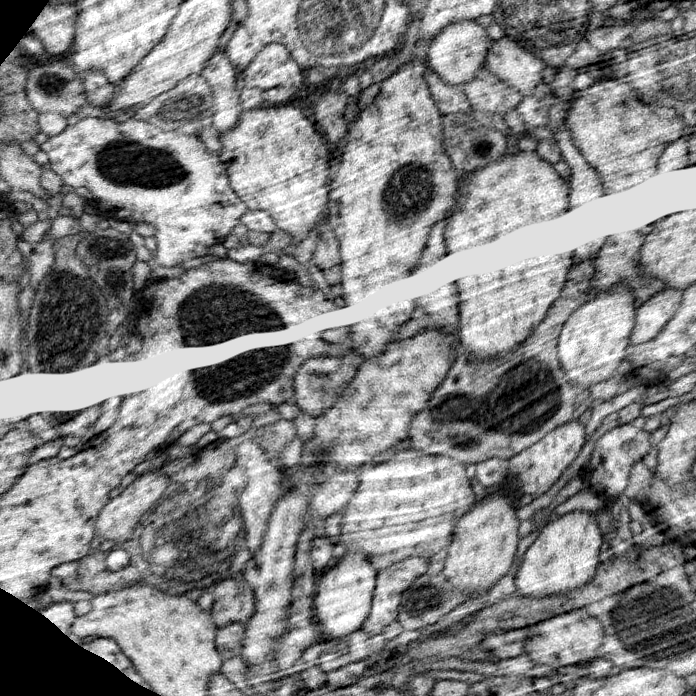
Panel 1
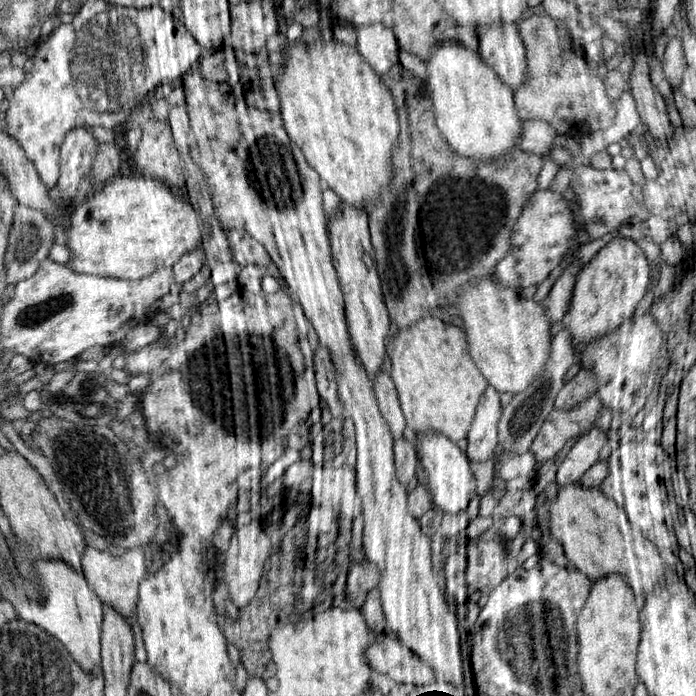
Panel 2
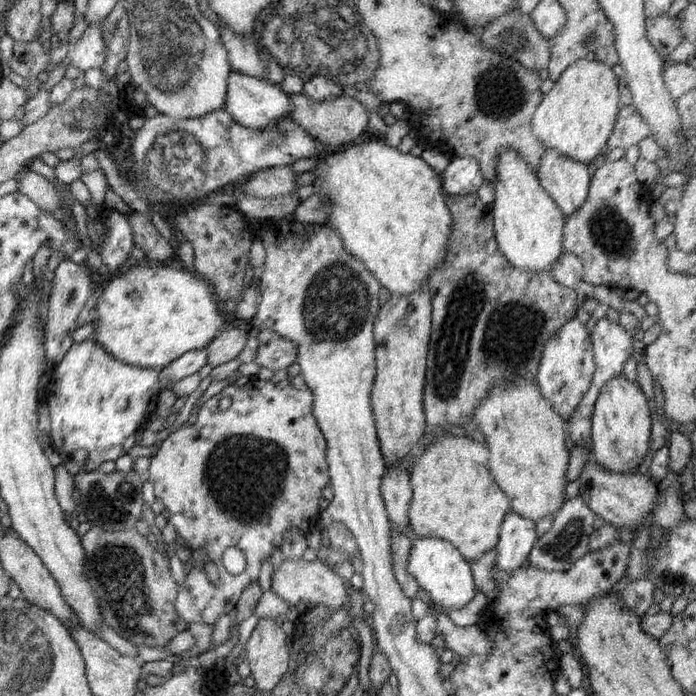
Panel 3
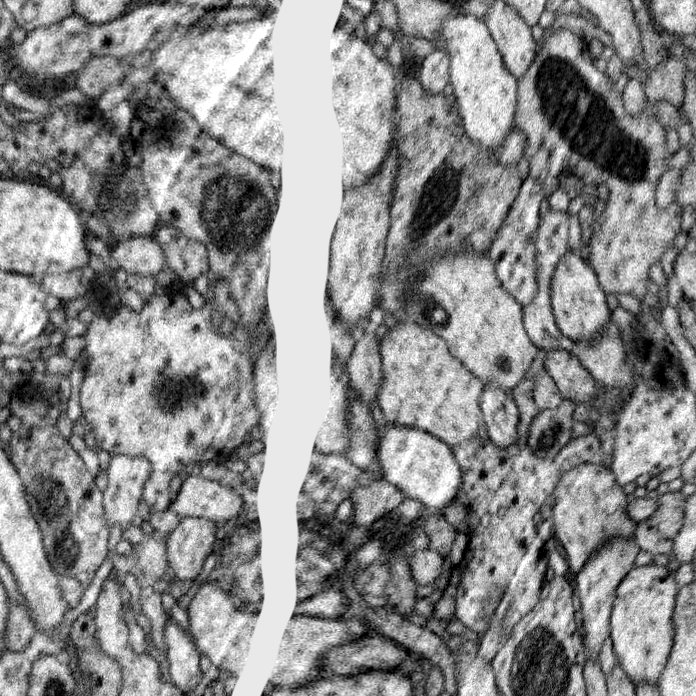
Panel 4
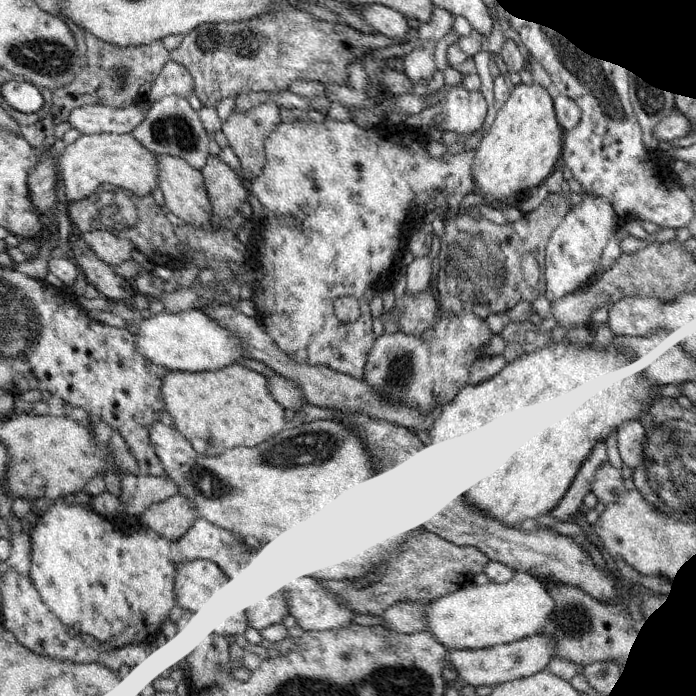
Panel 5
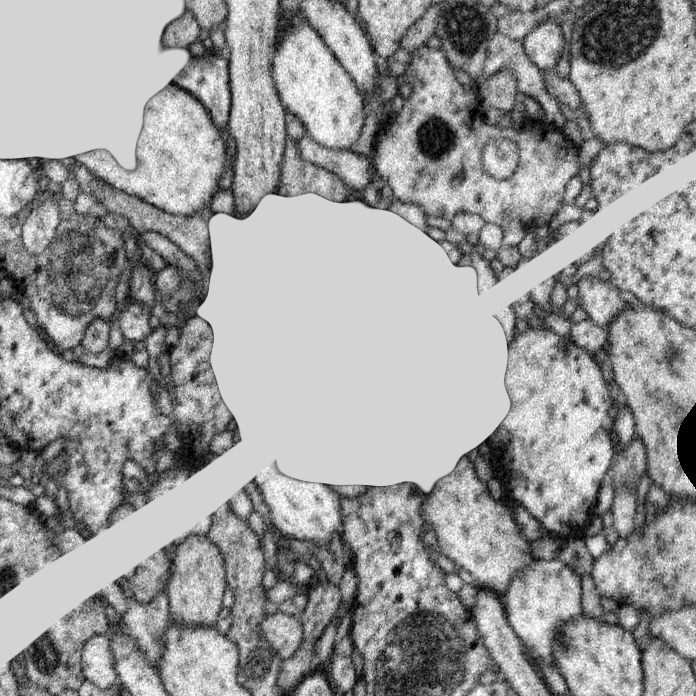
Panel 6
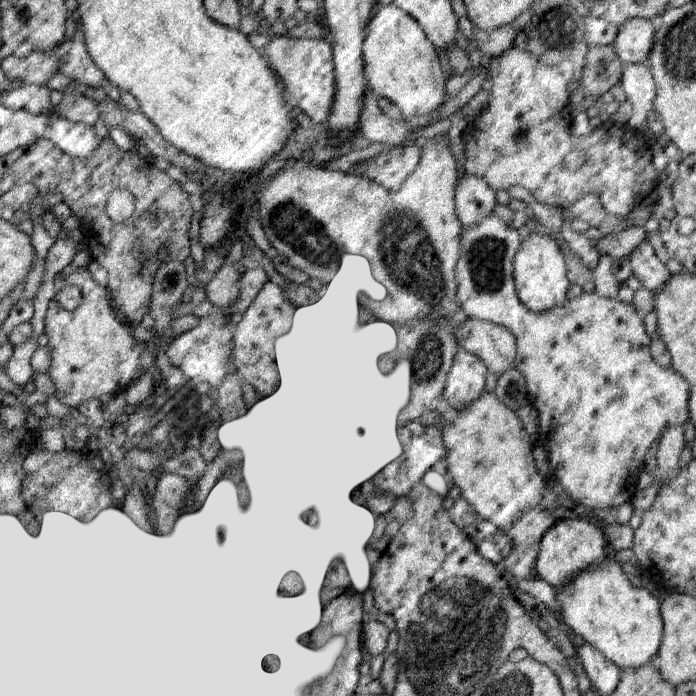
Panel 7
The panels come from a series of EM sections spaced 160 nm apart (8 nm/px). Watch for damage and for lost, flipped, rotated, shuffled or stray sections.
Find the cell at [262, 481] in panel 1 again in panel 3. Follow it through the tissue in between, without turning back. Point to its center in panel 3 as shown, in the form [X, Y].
[296, 581]

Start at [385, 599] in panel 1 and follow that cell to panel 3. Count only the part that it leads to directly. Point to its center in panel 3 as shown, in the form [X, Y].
[517, 536]

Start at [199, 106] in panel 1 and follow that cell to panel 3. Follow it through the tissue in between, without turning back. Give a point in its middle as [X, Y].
[71, 289]

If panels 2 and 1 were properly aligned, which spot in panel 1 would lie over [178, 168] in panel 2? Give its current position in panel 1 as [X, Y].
[331, 135]

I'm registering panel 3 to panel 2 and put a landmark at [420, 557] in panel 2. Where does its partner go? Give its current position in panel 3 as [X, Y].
[439, 662]

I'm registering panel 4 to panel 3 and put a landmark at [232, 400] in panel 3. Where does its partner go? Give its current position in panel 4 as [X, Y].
[156, 328]

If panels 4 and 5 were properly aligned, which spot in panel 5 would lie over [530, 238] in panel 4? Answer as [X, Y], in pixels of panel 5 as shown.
[268, 603]

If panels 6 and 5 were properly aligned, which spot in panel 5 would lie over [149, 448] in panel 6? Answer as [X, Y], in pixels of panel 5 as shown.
[302, 250]

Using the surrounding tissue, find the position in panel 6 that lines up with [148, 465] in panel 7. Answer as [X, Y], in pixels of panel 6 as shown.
[85, 498]

